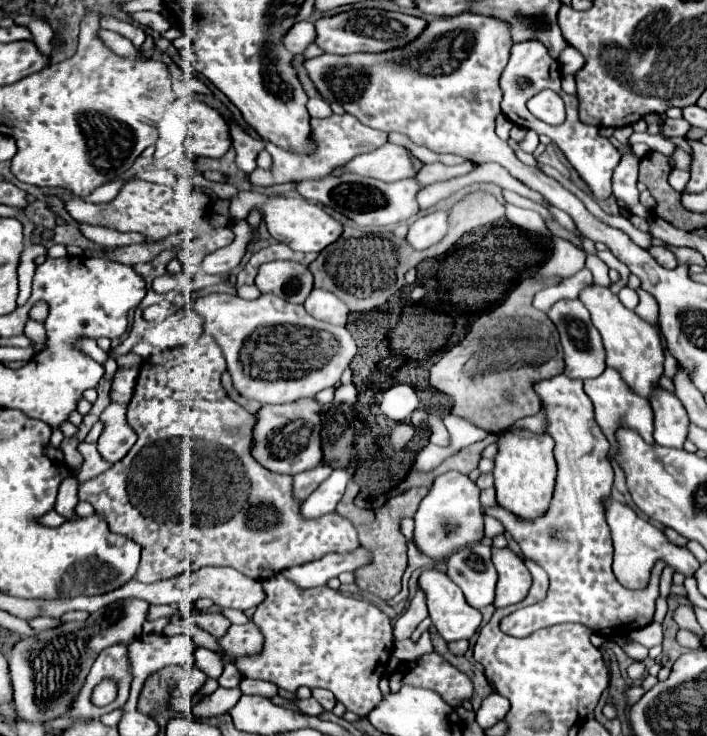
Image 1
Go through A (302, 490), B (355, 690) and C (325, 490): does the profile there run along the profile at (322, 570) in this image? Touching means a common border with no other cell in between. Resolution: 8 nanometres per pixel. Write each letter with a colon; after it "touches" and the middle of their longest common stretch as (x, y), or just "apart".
A: apart
B: touches (301, 586)
C: apart

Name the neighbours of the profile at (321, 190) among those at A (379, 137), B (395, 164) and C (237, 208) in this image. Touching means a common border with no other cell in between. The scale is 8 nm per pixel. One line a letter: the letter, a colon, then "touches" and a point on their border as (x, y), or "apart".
A: touches (313, 179)
B: touches (372, 176)
C: touches (308, 199)

